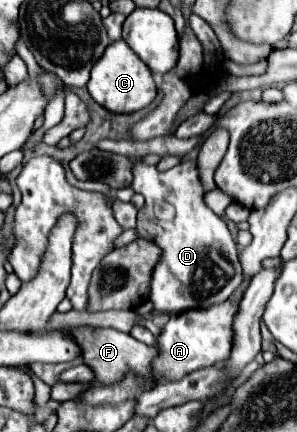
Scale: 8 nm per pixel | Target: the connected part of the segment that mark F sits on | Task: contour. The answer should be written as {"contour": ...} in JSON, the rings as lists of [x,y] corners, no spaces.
{"contour":[[[71,328],[71,334],[83,346],[83,362],[95,372],[97,380],[103,384],[117,384],[125,372],[137,372],[137,376],[149,376],[149,364],[157,356],[157,346],[147,346],[135,340],[131,334],[113,328]]]}

